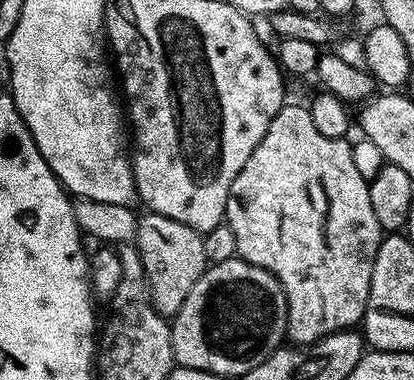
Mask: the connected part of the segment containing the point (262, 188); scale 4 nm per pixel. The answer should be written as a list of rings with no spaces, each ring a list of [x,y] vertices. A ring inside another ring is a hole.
[[[284,103],[283,109],[269,122],[269,130],[265,130],[265,138],[249,154],[249,162],[241,166],[241,174],[233,178],[233,186],[229,190],[227,199],[227,214],[225,223],[233,230],[233,238],[237,238],[236,257],[253,266],[261,266],[269,270],[281,282],[283,292],[287,296],[287,336],[290,343],[295,346],[313,346],[321,338],[332,336],[334,332],[351,330],[363,319],[363,311],[369,298],[369,286],[371,285],[371,275],[373,274],[373,262],[377,258],[379,242],[385,233],[379,227],[377,217],[373,215],[373,206],[369,202],[368,181],[361,178],[361,173],[357,166],[353,166],[352,141],[344,138],[325,138],[325,134],[317,131],[317,126],[313,126],[310,107],[299,104]]]

